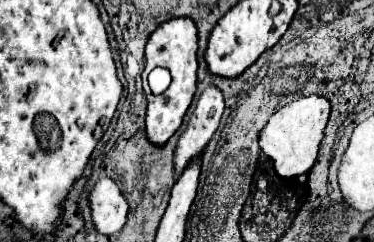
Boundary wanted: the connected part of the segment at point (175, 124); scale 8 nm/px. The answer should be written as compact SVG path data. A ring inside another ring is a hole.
M175 18L165 24L161 24L151 36L145 46L145 70L141 74L143 78L143 90L147 96L147 116L145 116L145 136L151 144L163 146L181 126L183 116L193 100L195 84L197 84L197 28L191 18ZM163 66L171 72L171 86L159 94L153 96L147 84L147 74L155 68Z

